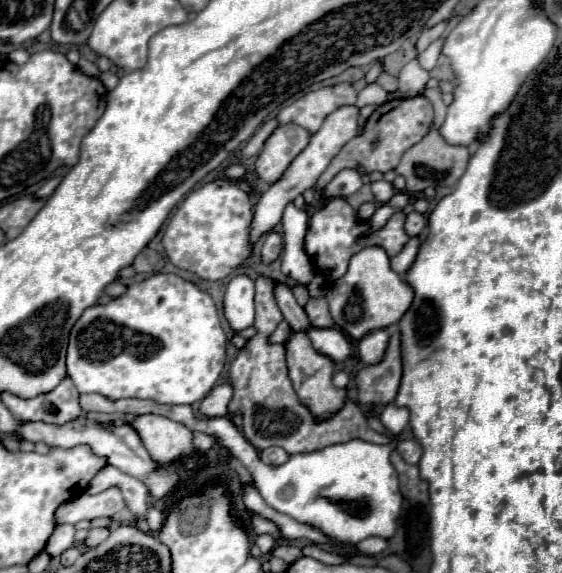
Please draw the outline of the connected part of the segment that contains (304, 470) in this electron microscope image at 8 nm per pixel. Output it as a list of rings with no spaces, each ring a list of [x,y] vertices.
[[[83,394],[81,408],[85,412],[101,412],[101,414],[161,414],[175,422],[185,424],[189,430],[199,430],[217,440],[219,446],[227,448],[249,472],[253,474],[255,486],[263,500],[283,512],[297,522],[311,524],[313,528],[323,530],[329,538],[337,542],[351,542],[357,544],[369,536],[391,538],[395,534],[397,518],[401,512],[401,492],[397,482],[397,472],[389,462],[391,446],[379,446],[363,440],[351,440],[345,444],[327,446],[323,450],[295,454],[283,466],[267,466],[259,460],[257,450],[251,442],[241,434],[241,430],[227,418],[195,418],[191,406],[177,406],[177,404],[159,404],[153,400],[139,400],[139,398],[123,398],[123,400],[107,400],[107,396],[99,394]]]

